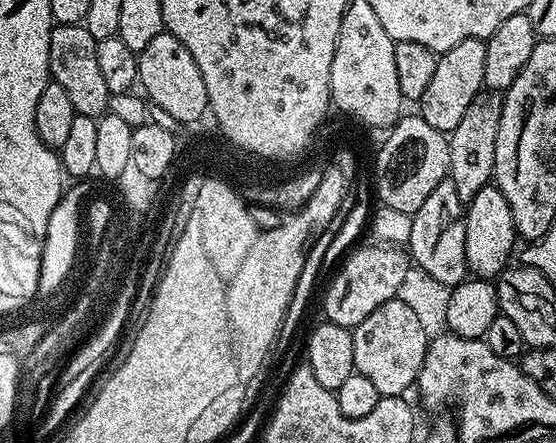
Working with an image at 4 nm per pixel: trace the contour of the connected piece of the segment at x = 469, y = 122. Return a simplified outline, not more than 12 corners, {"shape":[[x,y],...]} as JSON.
{"shape":[[487,89],[448,135],[448,178],[468,204],[493,182],[503,98]]}

